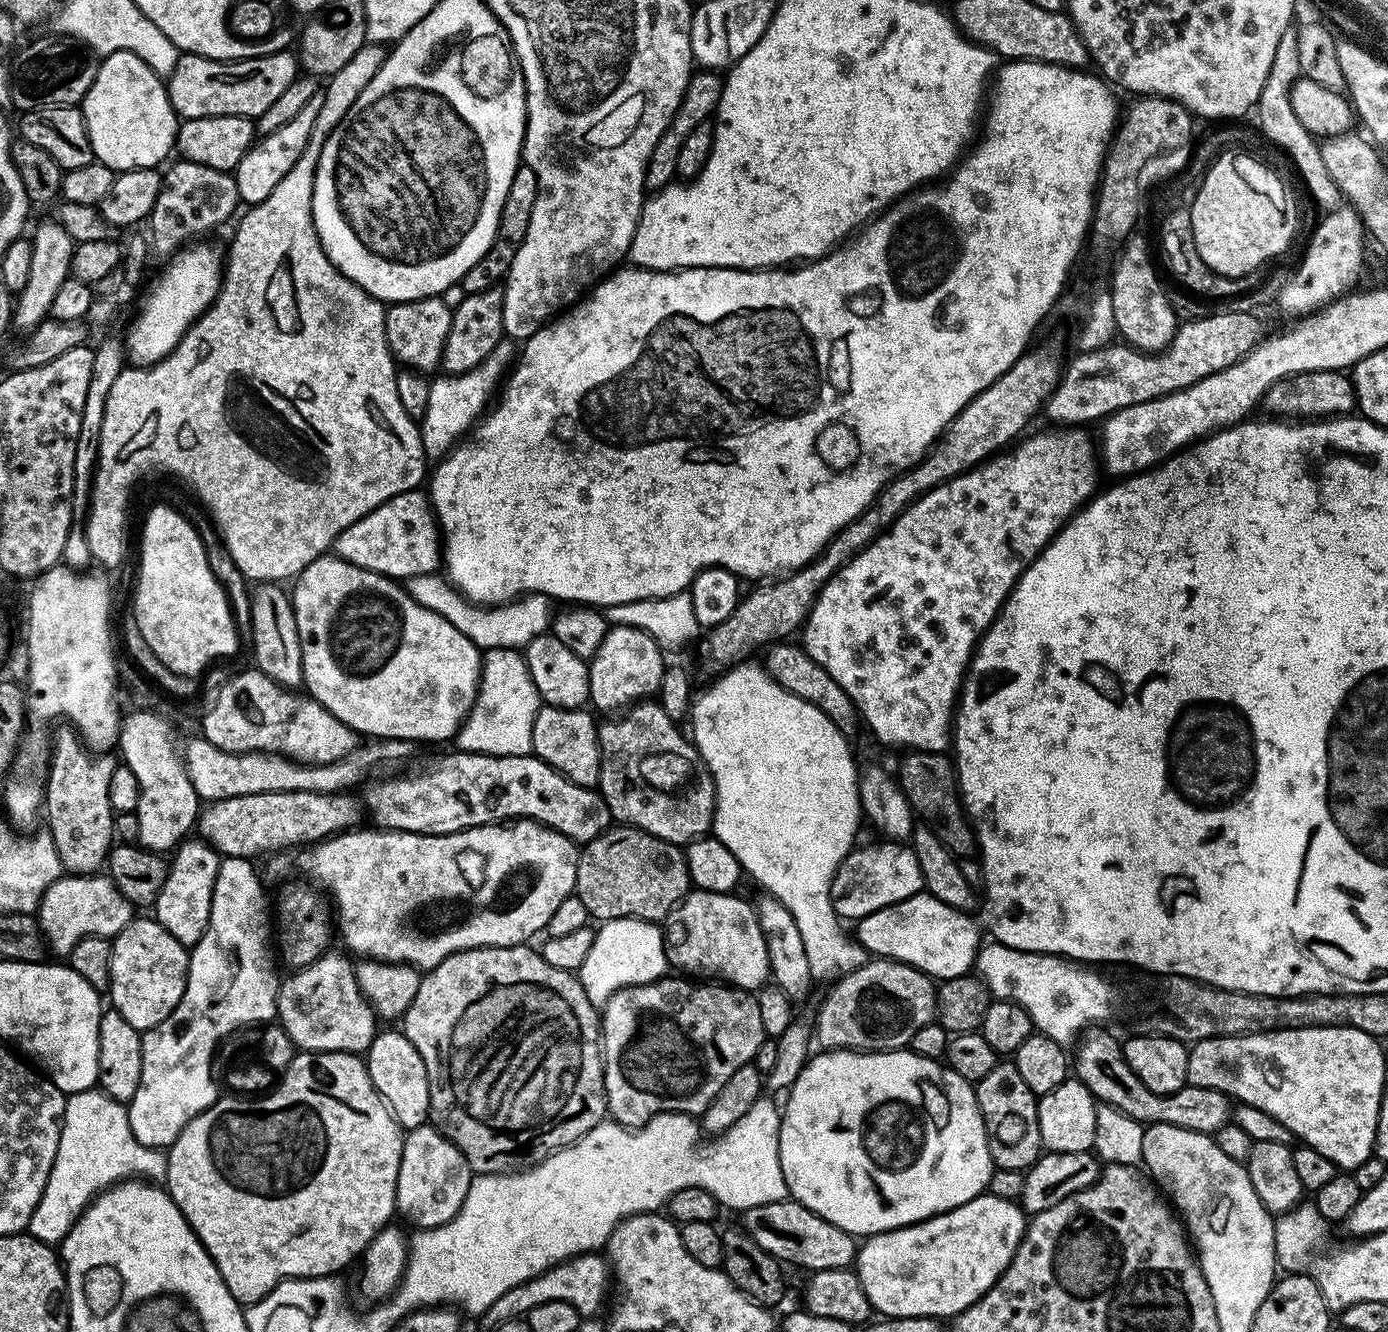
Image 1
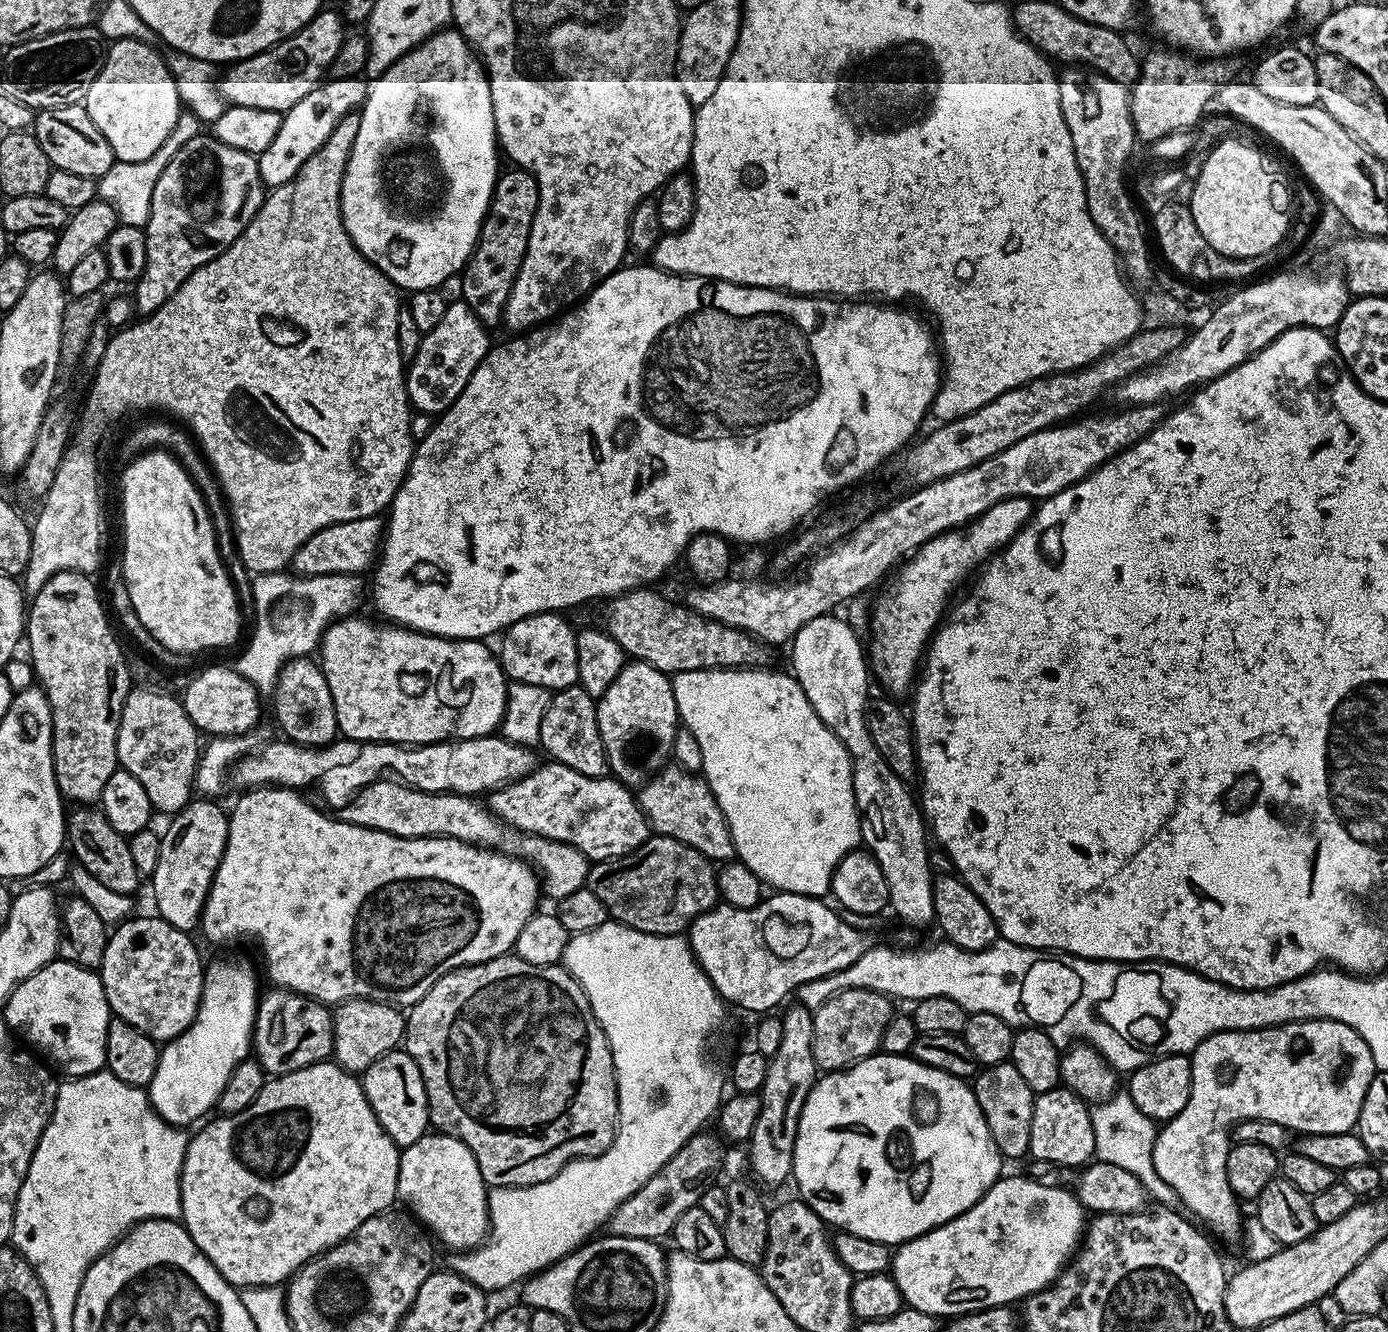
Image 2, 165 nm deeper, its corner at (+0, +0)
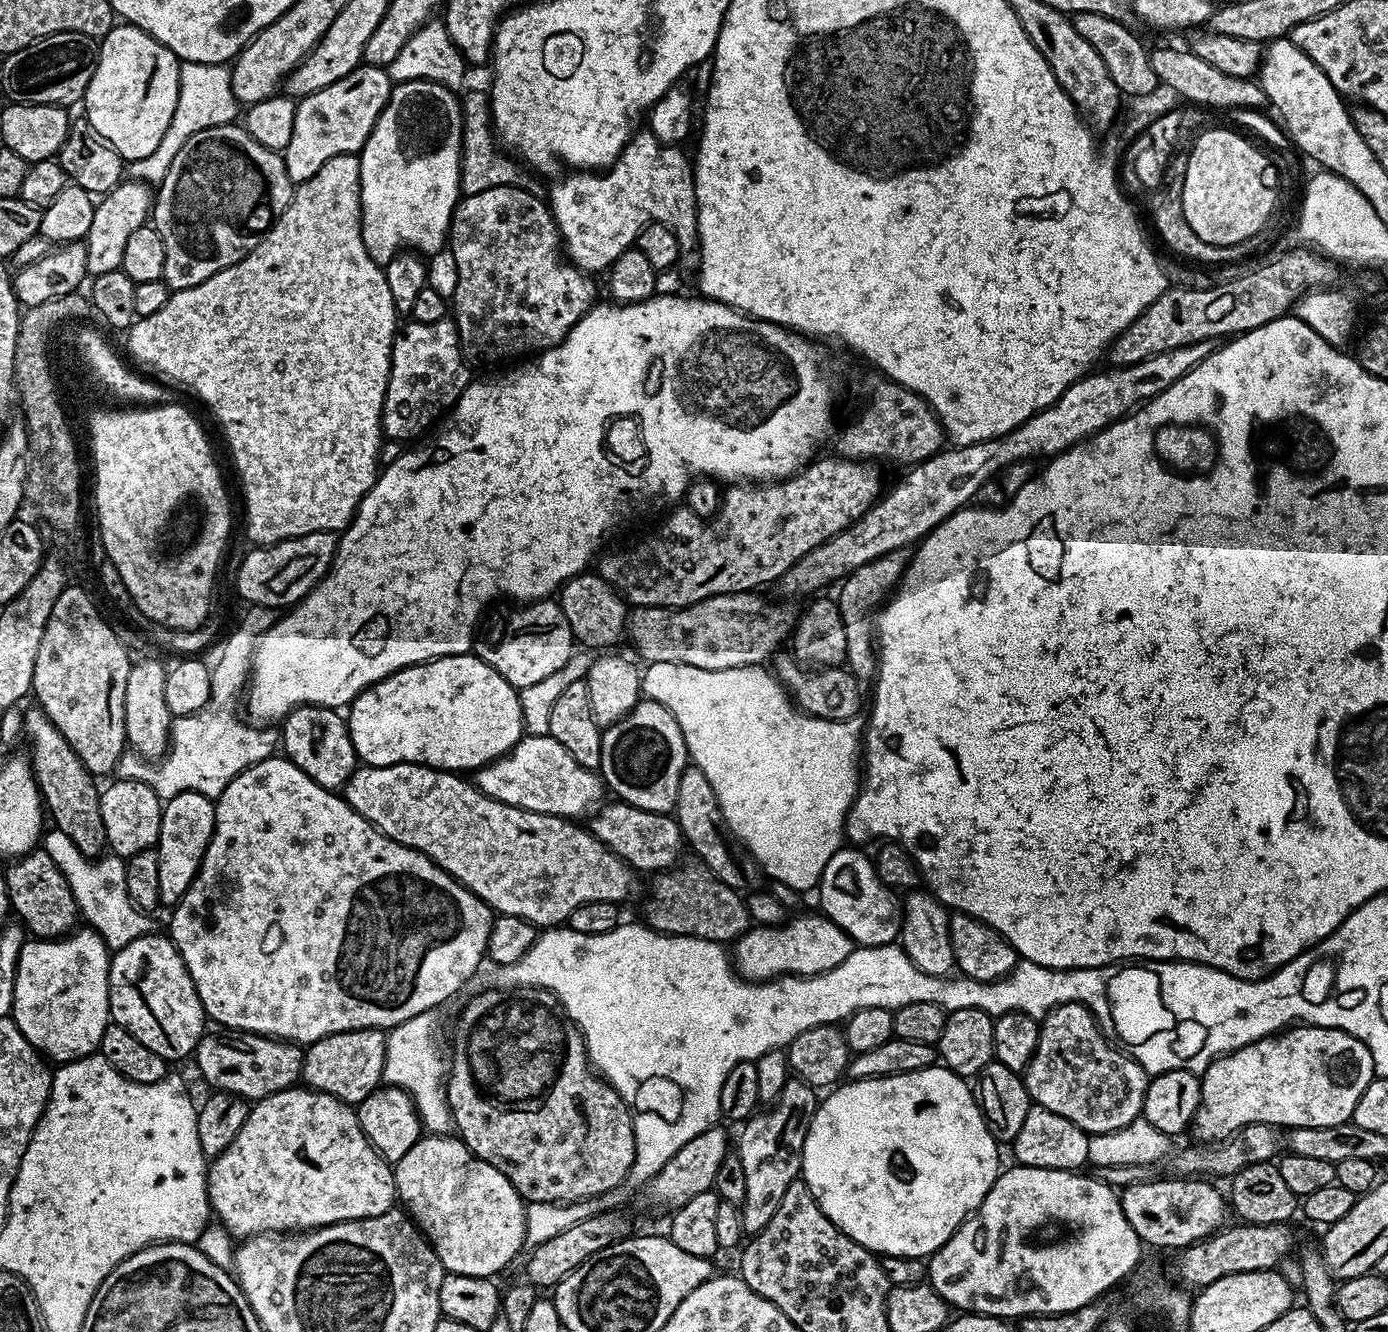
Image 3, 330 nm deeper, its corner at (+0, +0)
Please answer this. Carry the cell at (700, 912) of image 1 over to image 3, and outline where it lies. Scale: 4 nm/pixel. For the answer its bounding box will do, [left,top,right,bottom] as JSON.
[734,914,854,982]

